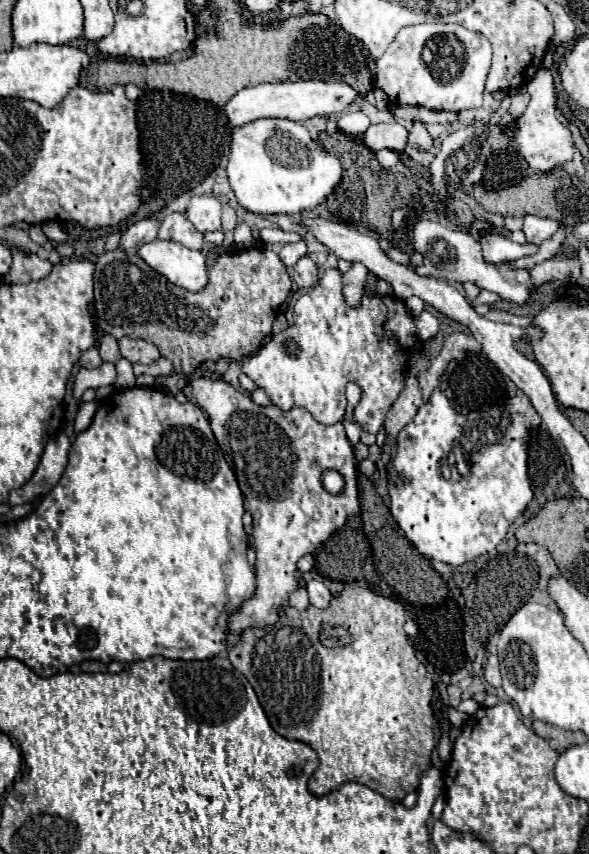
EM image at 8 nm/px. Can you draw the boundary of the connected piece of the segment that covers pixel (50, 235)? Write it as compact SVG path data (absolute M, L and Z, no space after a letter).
M46 222L46 224L42 224L42 230L44 230L46 238L48 238L50 242L54 242L54 244L60 244L60 242L66 242L66 240L68 240L68 236L60 230L60 226L58 226L56 222Z

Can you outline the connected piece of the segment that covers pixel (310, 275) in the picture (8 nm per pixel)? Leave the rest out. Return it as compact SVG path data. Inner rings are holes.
M308 256L300 258L296 262L294 270L292 270L292 280L298 284L298 288L304 288L304 290L312 288L318 282L318 268L316 268L316 264Z

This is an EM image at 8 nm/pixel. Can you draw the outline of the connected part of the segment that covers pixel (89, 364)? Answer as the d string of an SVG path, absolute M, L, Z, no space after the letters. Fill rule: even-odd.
M96 346L90 348L90 350L86 350L86 352L82 352L80 366L84 366L84 368L98 368L100 364L102 364L102 360L98 356L98 348Z

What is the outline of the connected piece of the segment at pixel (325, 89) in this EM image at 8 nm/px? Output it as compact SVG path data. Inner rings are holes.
M298 80L298 82L276 82L276 84L256 84L236 92L222 108L230 126L242 126L258 118L288 118L304 122L312 116L326 116L342 112L358 92L342 82L318 82L318 80Z

